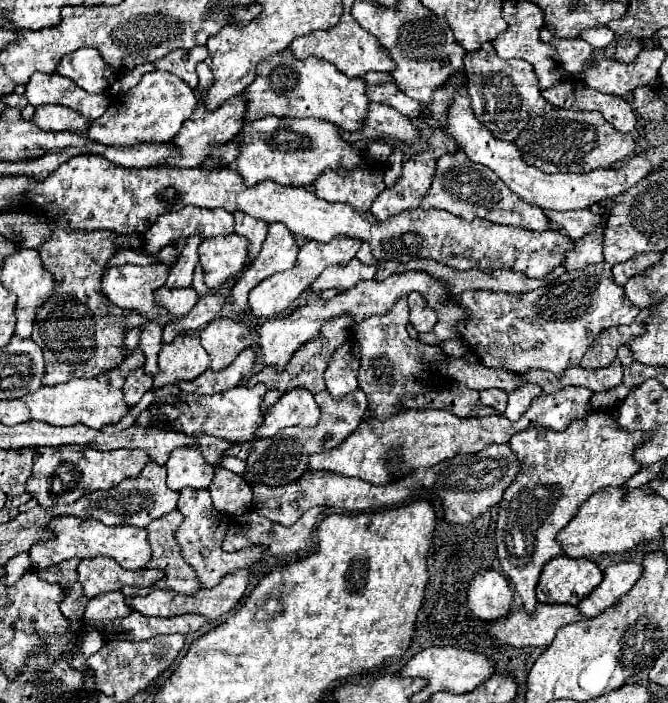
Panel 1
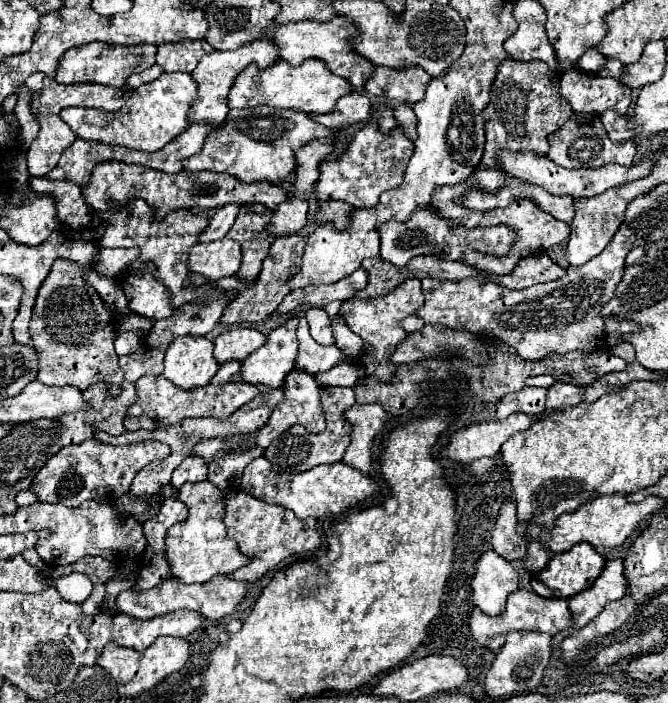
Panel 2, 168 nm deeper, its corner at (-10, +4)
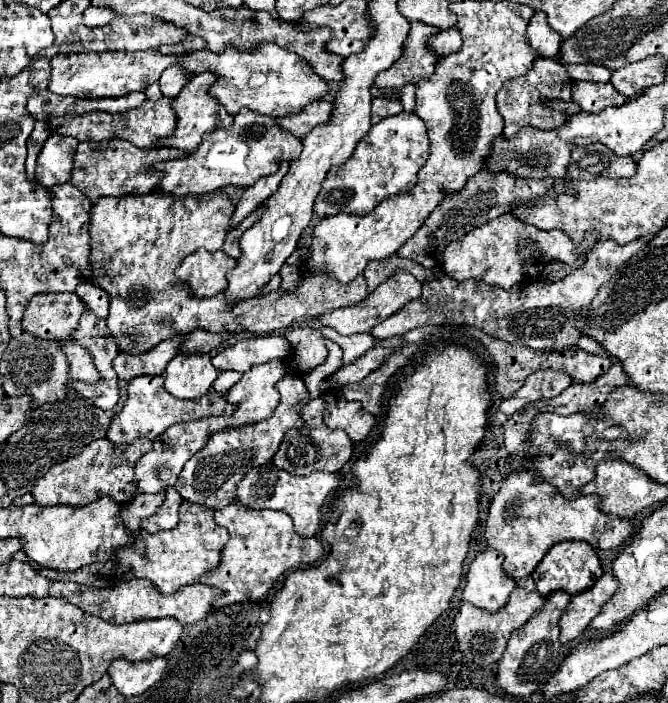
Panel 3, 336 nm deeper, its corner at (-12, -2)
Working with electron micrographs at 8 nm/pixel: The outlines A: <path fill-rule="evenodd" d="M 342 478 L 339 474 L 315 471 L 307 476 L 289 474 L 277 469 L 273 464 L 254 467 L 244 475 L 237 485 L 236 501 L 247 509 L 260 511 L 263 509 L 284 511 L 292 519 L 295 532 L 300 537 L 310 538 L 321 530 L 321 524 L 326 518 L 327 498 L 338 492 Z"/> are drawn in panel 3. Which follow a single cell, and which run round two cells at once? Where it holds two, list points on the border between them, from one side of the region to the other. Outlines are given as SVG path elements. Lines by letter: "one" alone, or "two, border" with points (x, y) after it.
A: one

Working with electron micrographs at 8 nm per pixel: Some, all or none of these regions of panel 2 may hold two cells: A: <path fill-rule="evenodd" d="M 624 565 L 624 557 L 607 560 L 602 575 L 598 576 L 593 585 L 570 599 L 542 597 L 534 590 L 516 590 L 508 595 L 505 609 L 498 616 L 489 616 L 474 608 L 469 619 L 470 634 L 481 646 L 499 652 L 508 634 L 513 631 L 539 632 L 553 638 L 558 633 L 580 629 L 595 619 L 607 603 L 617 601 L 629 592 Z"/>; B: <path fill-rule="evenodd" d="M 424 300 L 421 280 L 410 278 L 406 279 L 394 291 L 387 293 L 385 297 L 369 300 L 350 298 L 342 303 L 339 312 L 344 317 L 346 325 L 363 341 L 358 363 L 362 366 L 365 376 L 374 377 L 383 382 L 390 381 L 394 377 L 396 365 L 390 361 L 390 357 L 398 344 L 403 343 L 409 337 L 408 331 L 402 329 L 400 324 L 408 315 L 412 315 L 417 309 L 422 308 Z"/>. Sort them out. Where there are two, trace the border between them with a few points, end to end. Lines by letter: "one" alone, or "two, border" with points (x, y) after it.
A: two, border (567, 599), (567, 607), (573, 618), (575, 628)
B: one

